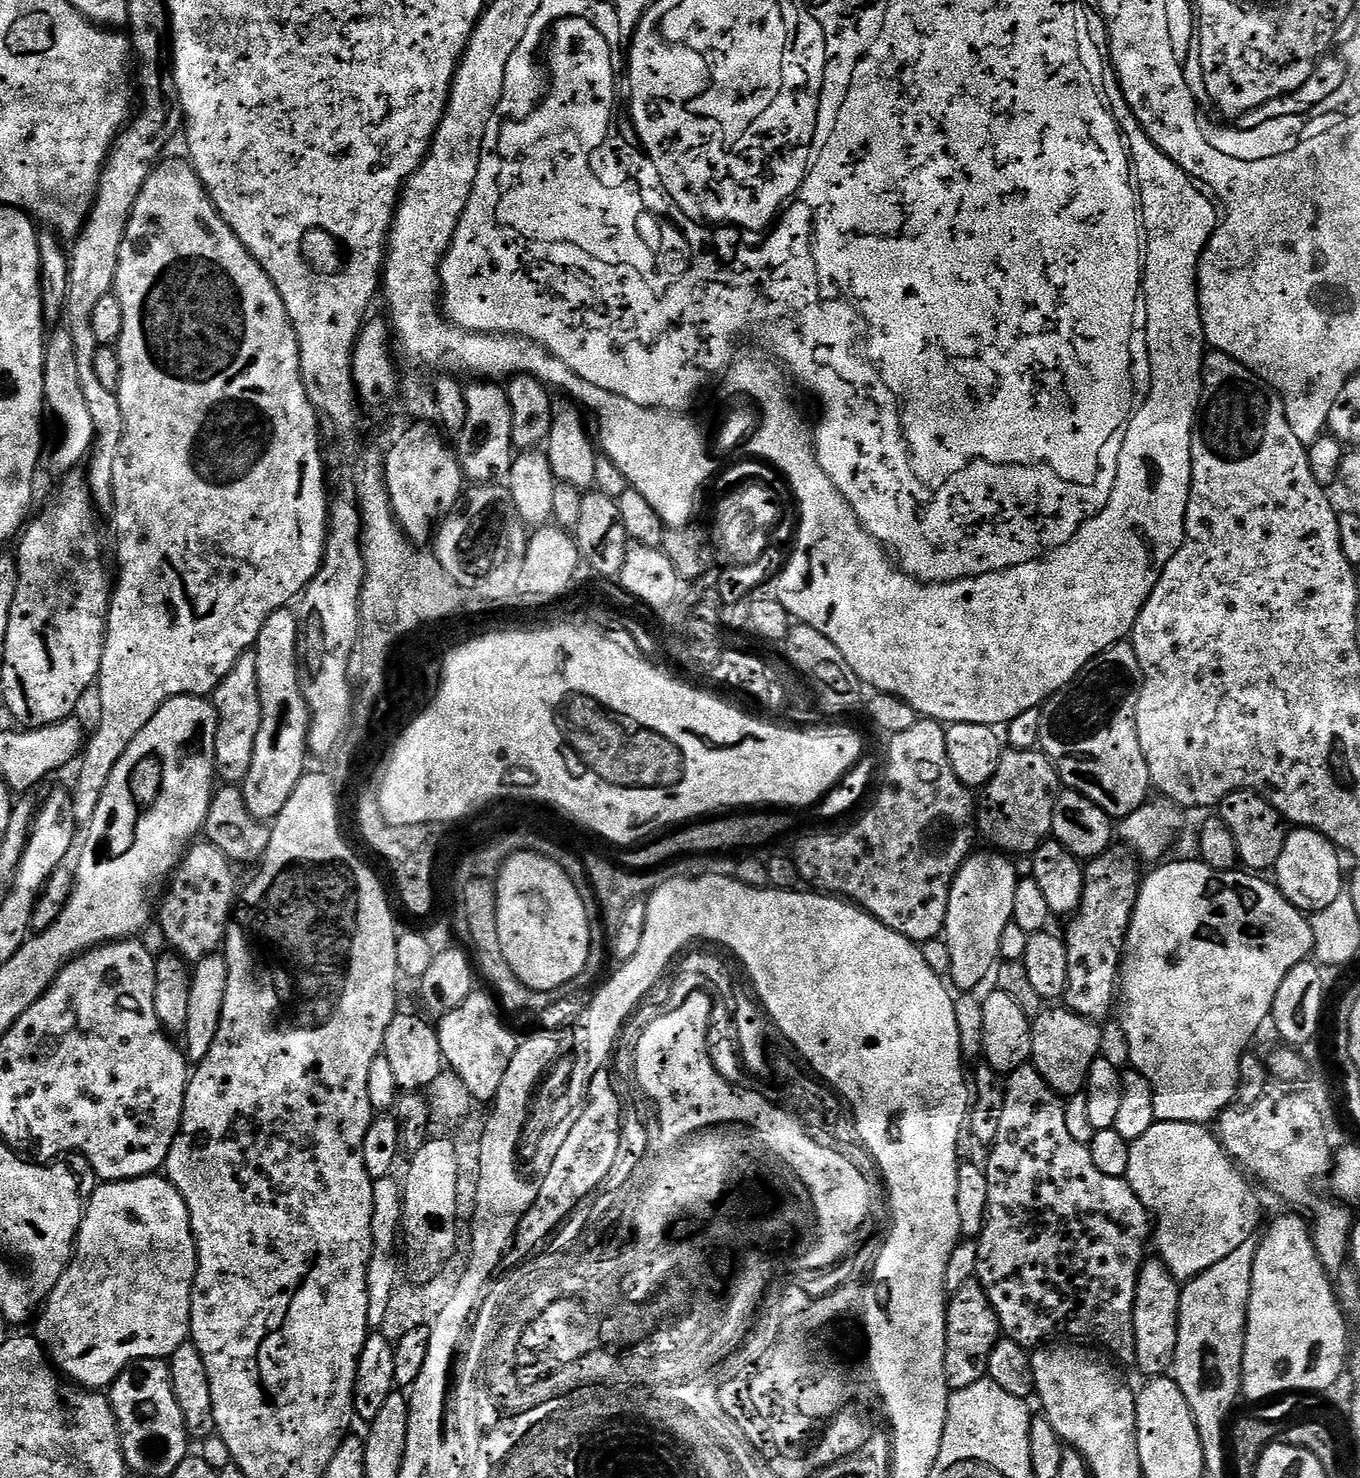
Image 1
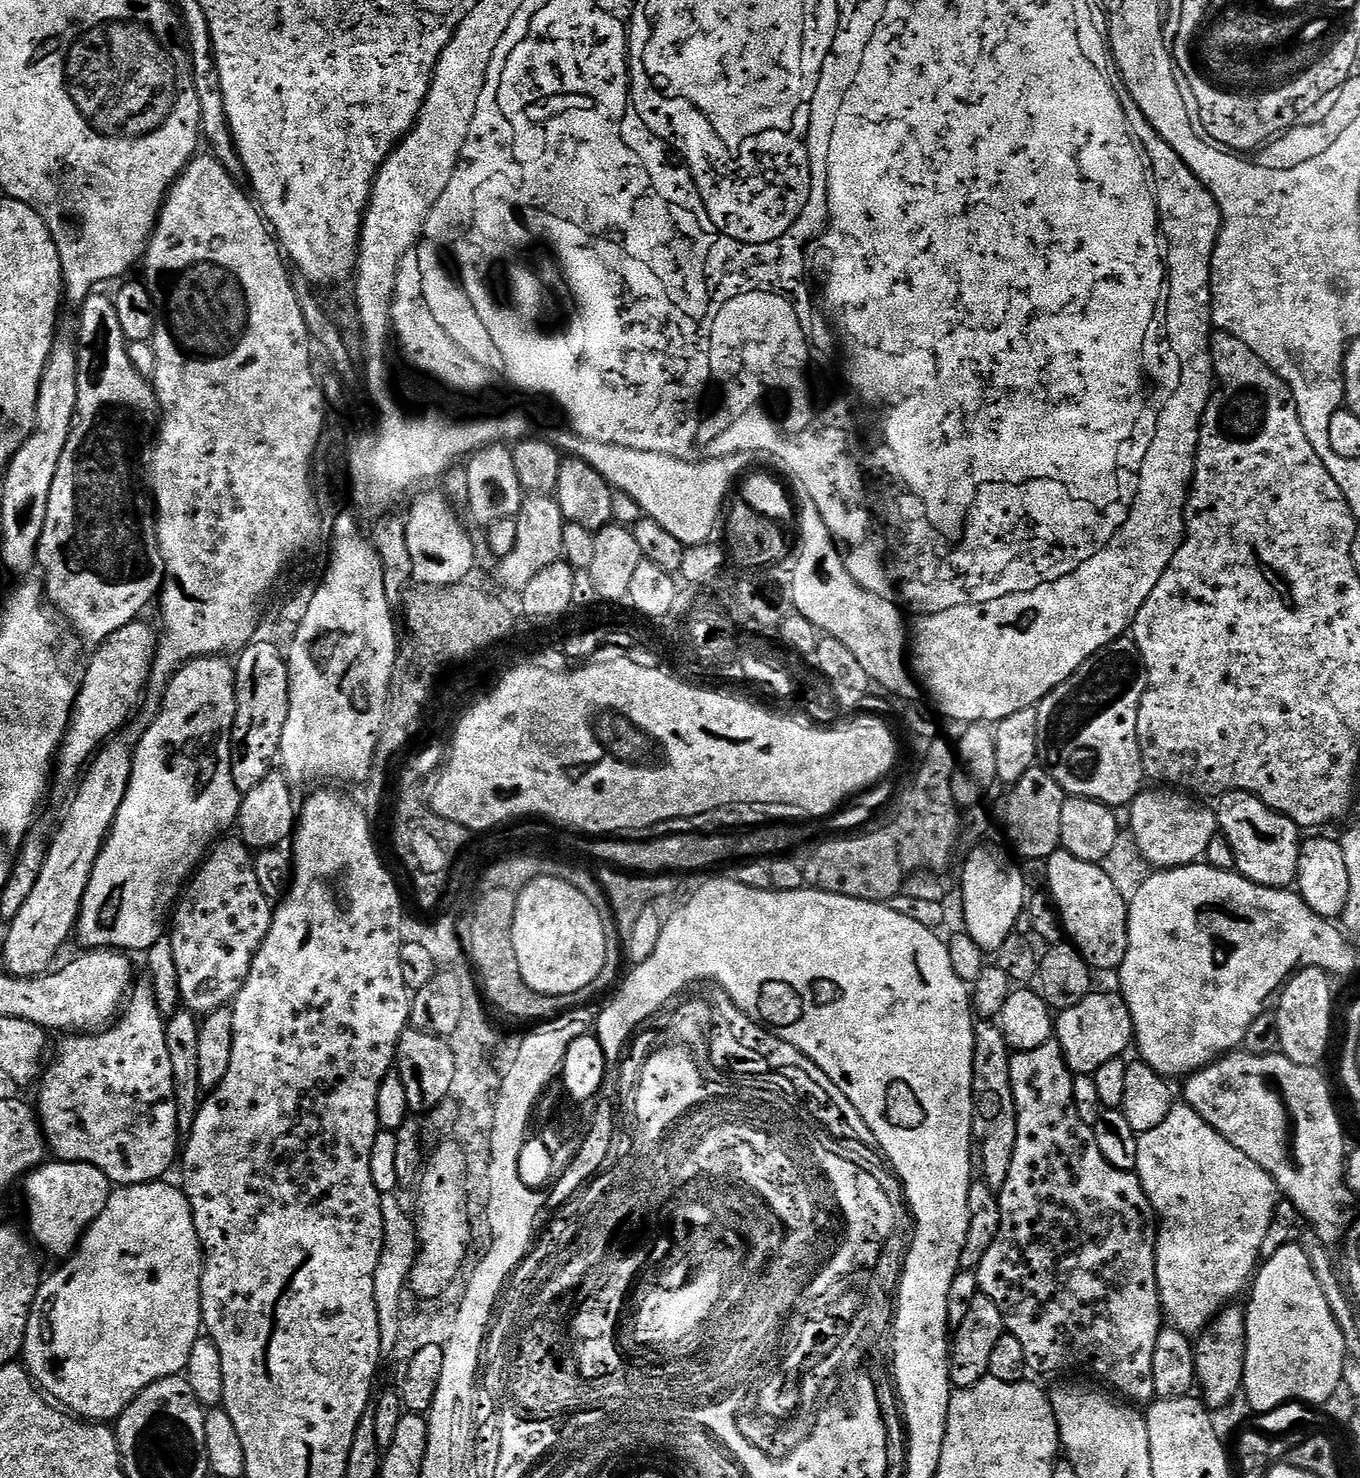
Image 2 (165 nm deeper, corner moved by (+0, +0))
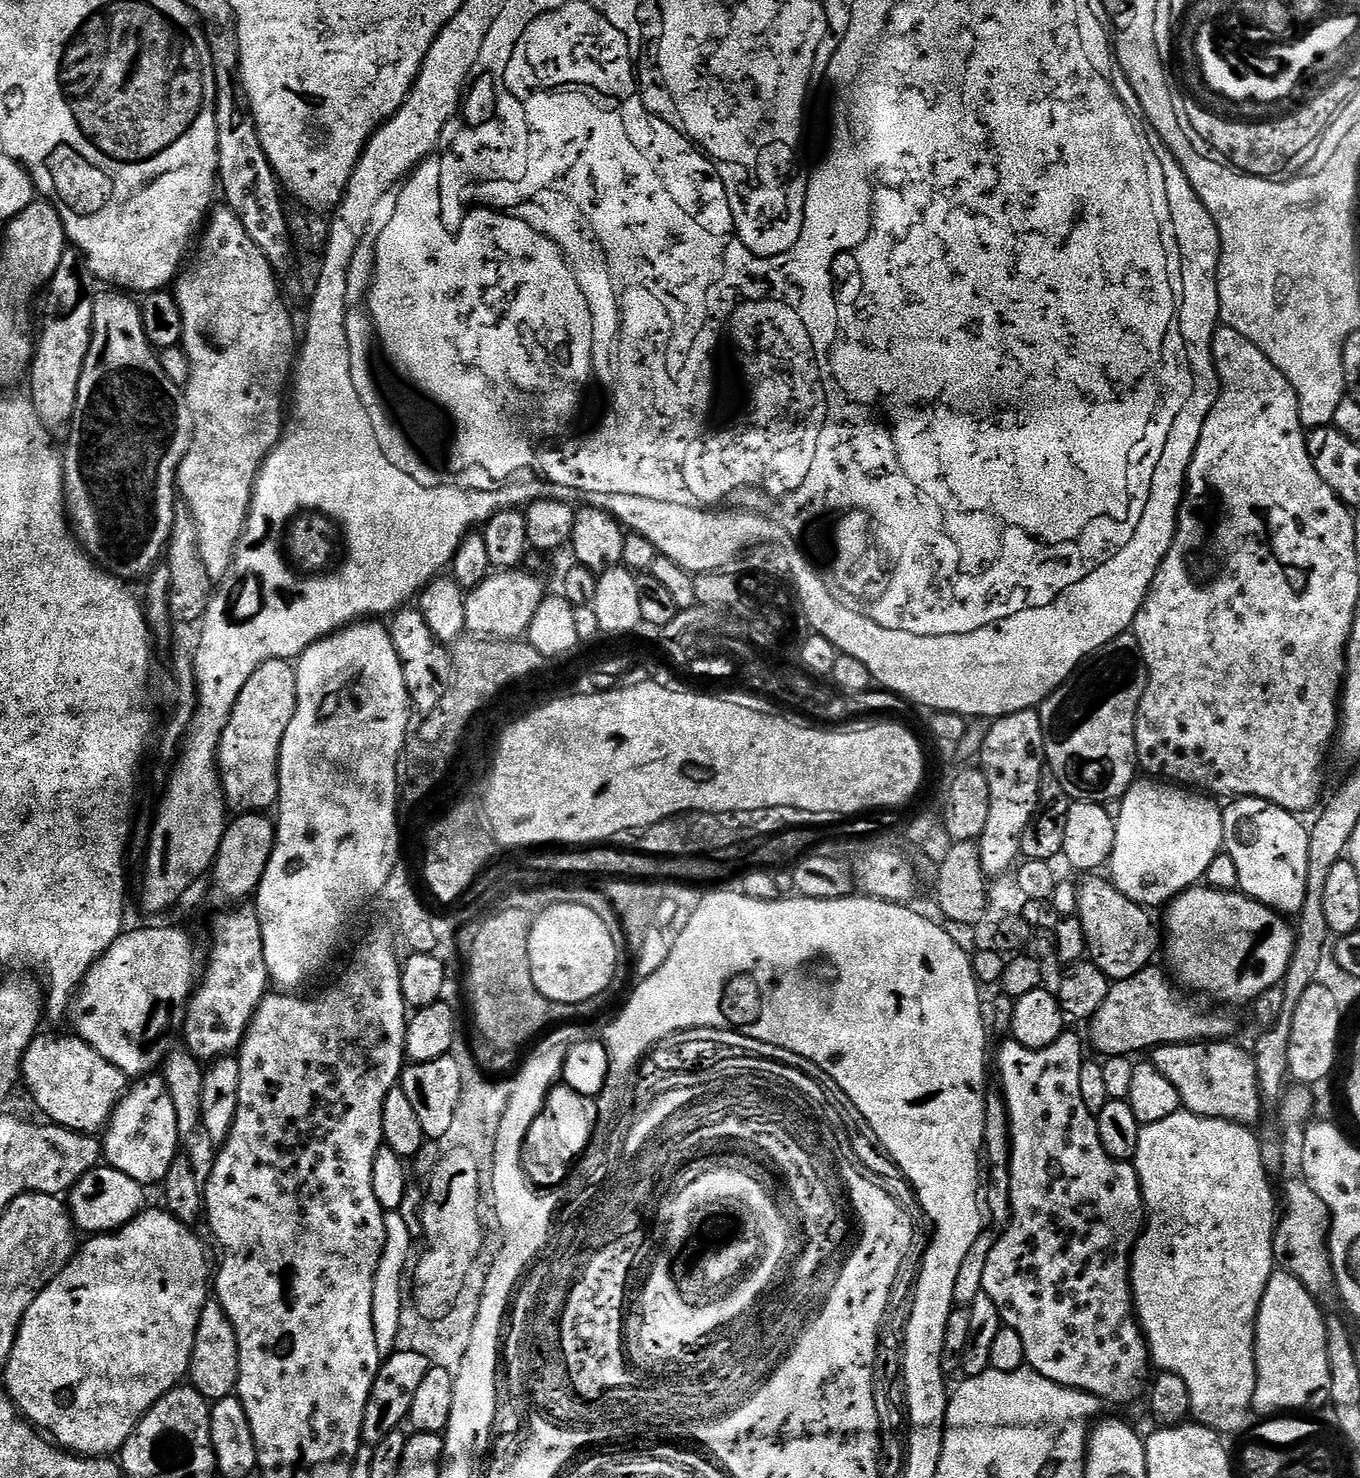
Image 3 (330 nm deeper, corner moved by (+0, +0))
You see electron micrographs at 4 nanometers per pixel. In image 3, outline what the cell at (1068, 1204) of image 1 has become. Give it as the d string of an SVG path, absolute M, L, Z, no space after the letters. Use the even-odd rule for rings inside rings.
M1072 1030L1065 1031L1060 1039L1042 1050L1030 1050L1017 1040L1008 1038L994 1052L994 1068L1000 1071L999 1091L1004 1093L1004 1101L1008 1103L1008 1121L1012 1127L1012 1161L1010 1162L1010 1202L1012 1203L1012 1219L1008 1221L1004 1232L996 1240L996 1245L986 1252L986 1270L982 1274L982 1291L998 1306L998 1314L1003 1327L1014 1330L1018 1338L1022 1338L1024 1358L1027 1367L1033 1372L1042 1374L1042 1378L1050 1378L1050 1382L1058 1382L1067 1388L1081 1388L1084 1392L1098 1396L1103 1401L1132 1400L1140 1392L1140 1383L1150 1369L1148 1342L1140 1321L1136 1318L1136 1306L1132 1303L1132 1281L1130 1279L1130 1257L1136 1241L1146 1220L1144 1195L1140 1189L1140 1179L1136 1173L1135 1163L1126 1160L1115 1160L1102 1148L1099 1137L1097 1117L1086 1110L1086 1102L1082 1102L1082 1090L1078 1086L1078 1074L1082 1074L1082 1066L1086 1059L1084 1048Z

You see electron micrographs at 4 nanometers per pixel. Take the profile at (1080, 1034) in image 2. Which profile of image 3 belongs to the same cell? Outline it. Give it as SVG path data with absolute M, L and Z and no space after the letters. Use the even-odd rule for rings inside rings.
M1156 967L1144 968L1134 974L1134 978L1115 981L1109 987L1106 1000L1098 1006L1090 1021L1092 1044L1101 1052L1101 1057L1132 1056L1136 1052L1147 1053L1161 1044L1220 1042L1231 1037L1228 1035L1235 1030L1236 1024L1230 1013L1211 1012L1196 1000L1183 1000L1172 989L1169 973Z

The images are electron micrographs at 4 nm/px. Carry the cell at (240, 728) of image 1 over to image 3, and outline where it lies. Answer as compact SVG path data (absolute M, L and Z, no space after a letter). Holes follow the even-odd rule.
M271 660L262 666L258 666L258 670L254 670L254 674L250 674L250 678L246 681L246 686L242 686L242 694L238 694L238 702L234 702L234 710L230 714L230 718L226 722L226 730L220 739L220 750L218 753L218 771L220 773L220 786L224 803L229 809L233 808L236 814L264 814L269 810L275 809L280 798L280 747L282 746L282 738L286 734L286 726L290 726L290 718L294 718L294 710L298 706L298 682L296 681L296 669L287 660Z

